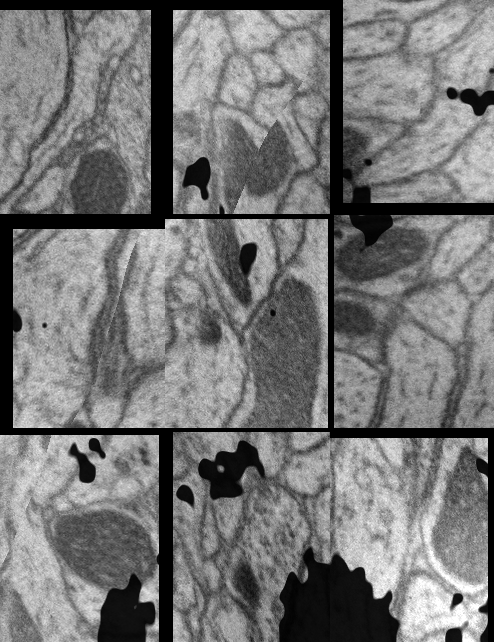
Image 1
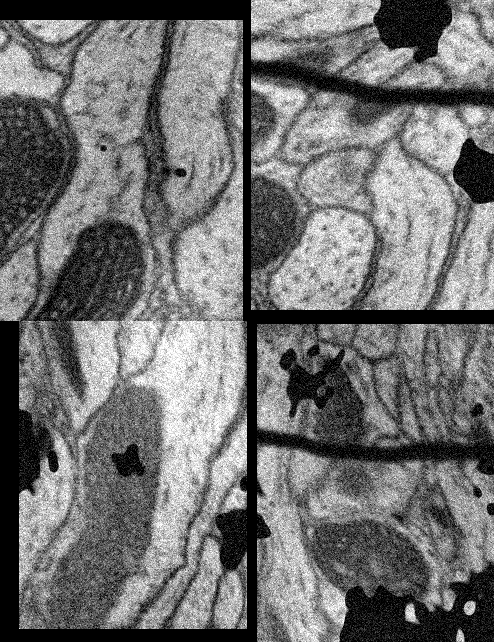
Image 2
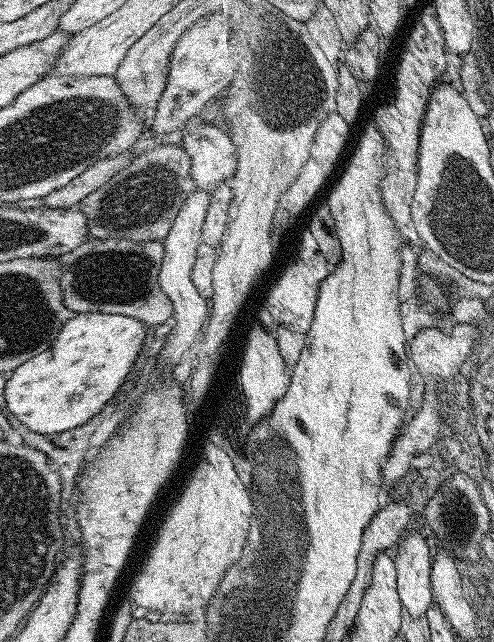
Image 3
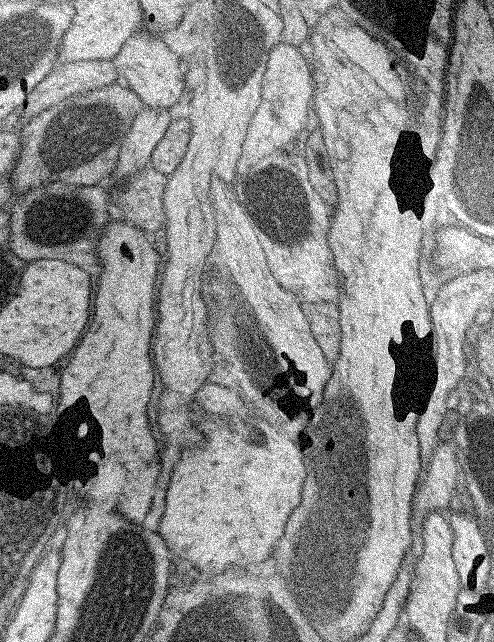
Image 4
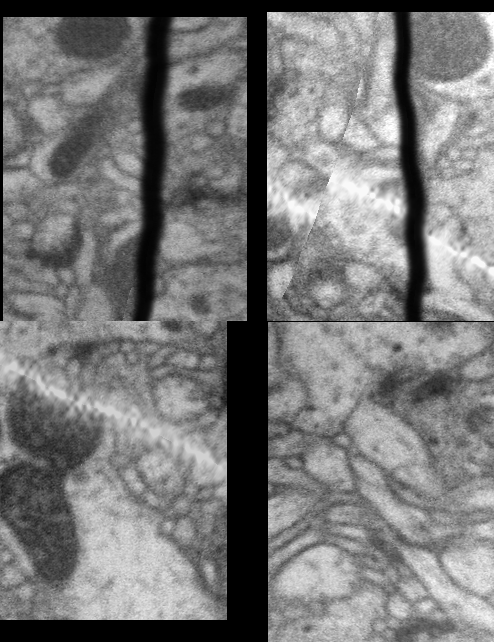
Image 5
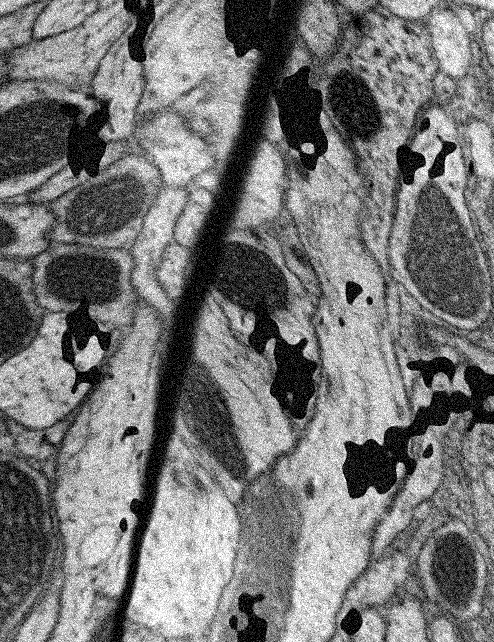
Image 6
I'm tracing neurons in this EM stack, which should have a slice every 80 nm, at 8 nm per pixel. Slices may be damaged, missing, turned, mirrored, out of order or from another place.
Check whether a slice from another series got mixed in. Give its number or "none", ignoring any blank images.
5

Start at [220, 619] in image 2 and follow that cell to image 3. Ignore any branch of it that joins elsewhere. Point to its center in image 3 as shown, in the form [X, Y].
[414, 562]

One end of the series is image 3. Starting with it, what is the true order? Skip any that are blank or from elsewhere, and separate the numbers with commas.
3, 6, 4, 1, 2

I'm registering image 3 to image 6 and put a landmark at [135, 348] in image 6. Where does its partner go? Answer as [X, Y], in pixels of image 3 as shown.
[162, 345]

